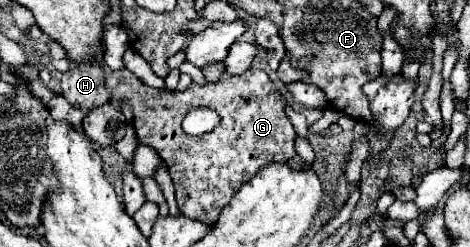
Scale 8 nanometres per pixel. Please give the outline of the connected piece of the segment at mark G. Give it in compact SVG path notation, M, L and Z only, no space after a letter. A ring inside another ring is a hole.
M250 68L248 72L244 72L244 76L228 76L226 72L222 74L222 80L218 84L204 84L198 86L192 82L192 86L186 92L178 92L178 90L156 90L150 88L146 84L142 84L130 70L116 70L108 74L108 90L112 92L112 104L120 106L120 98L126 98L132 104L132 124L136 130L136 138L140 144L152 146L160 158L164 160L166 170L172 176L174 188L176 188L176 200L178 206L182 210L182 214L190 220L198 220L204 224L214 224L222 212L222 208L228 204L228 200L236 194L236 190L252 180L256 176L256 172L272 162L282 162L288 164L292 170L300 170L302 168L302 158L296 154L294 150L294 138L296 132L292 128L292 122L288 120L284 106L286 106L286 98L280 94L280 90L274 86L274 82L268 78L266 72ZM190 108L212 108L218 112L220 116L220 124L202 136L190 136L182 130L182 120L186 116L186 112Z

